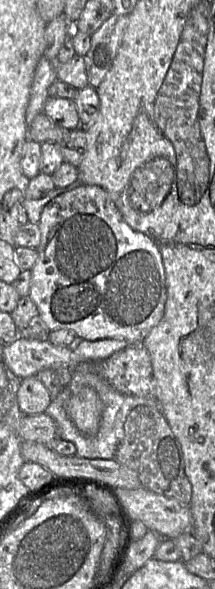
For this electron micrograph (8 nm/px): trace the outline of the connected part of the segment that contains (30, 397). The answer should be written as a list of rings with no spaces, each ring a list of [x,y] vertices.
[[[30,376],[21,379],[17,400],[23,414],[35,415],[46,411],[52,397],[37,376]]]

